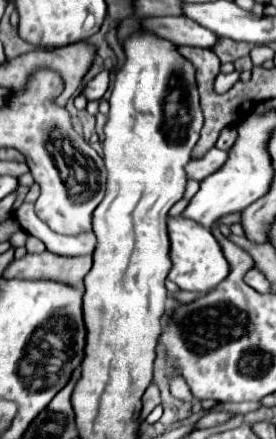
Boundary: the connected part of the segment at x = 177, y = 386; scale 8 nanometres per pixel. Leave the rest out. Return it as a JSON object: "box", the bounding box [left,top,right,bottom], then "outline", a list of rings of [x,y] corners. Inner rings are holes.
{"box":[170,377,194,403],"outline":[[[180,377],[170,381],[170,393],[172,393],[176,399],[182,399],[182,401],[188,401],[188,403],[192,403],[192,401],[194,401],[194,397],[192,397],[192,393],[190,393],[188,385],[186,385]]]}

